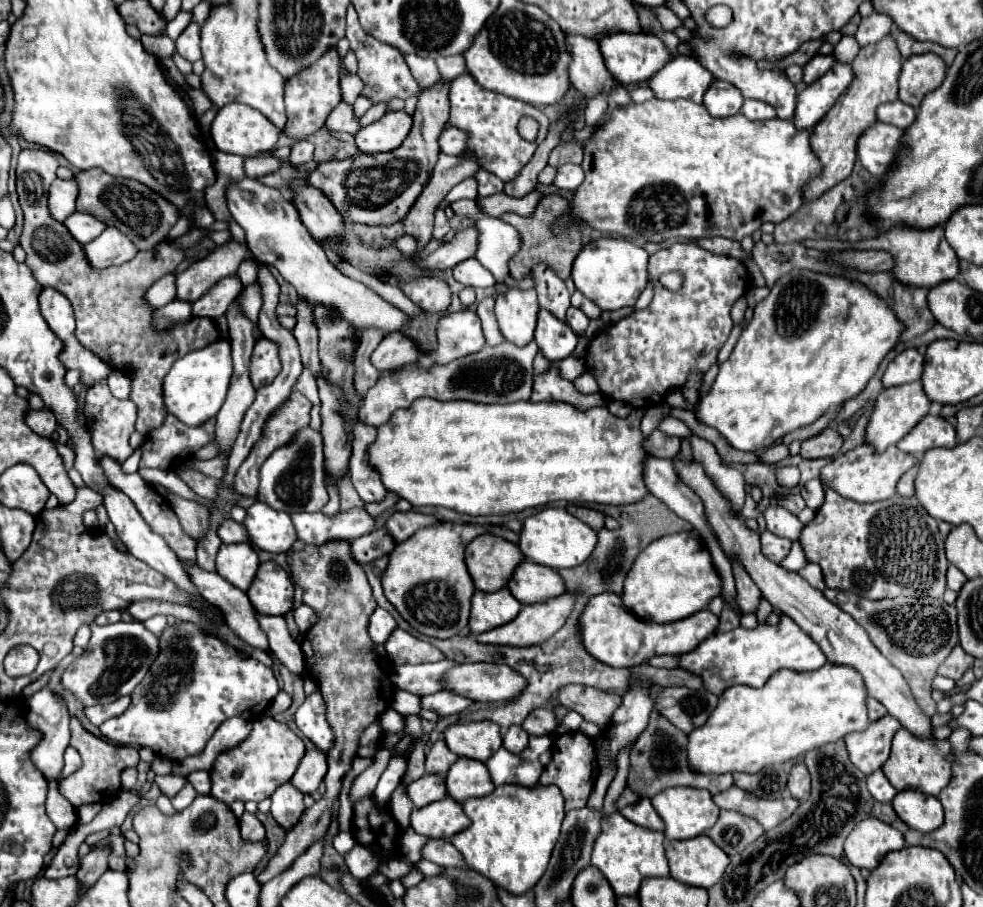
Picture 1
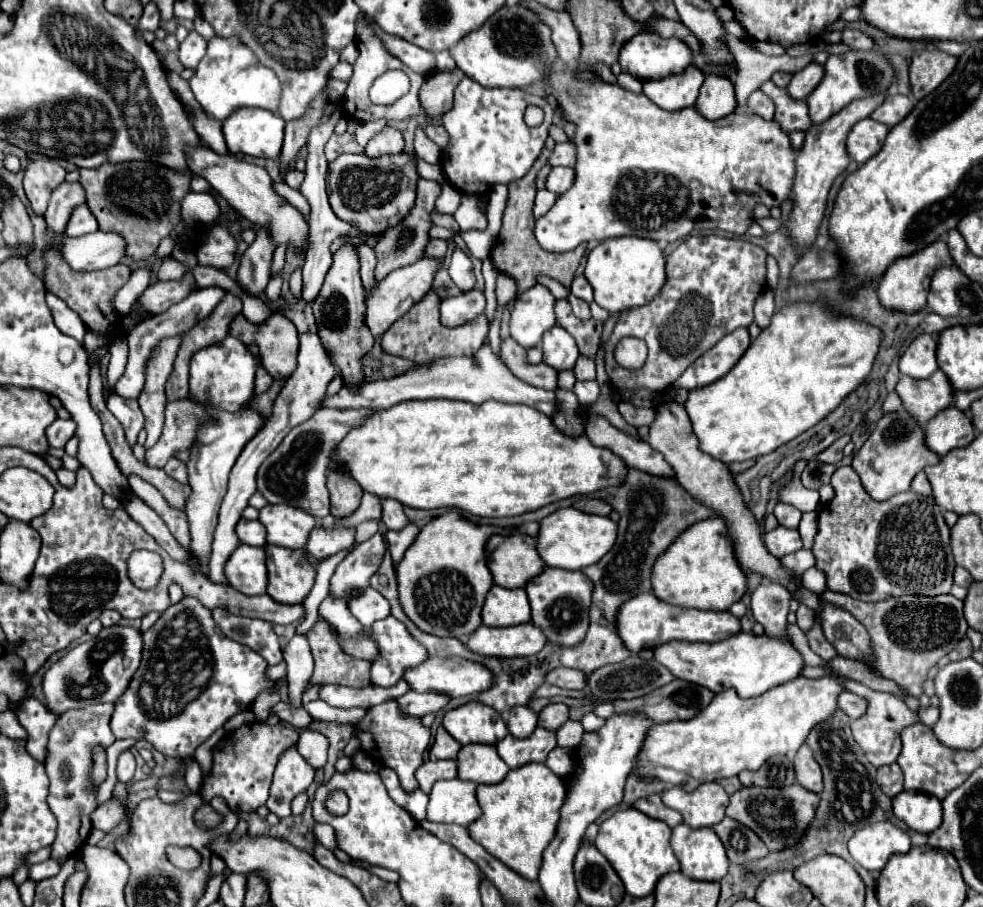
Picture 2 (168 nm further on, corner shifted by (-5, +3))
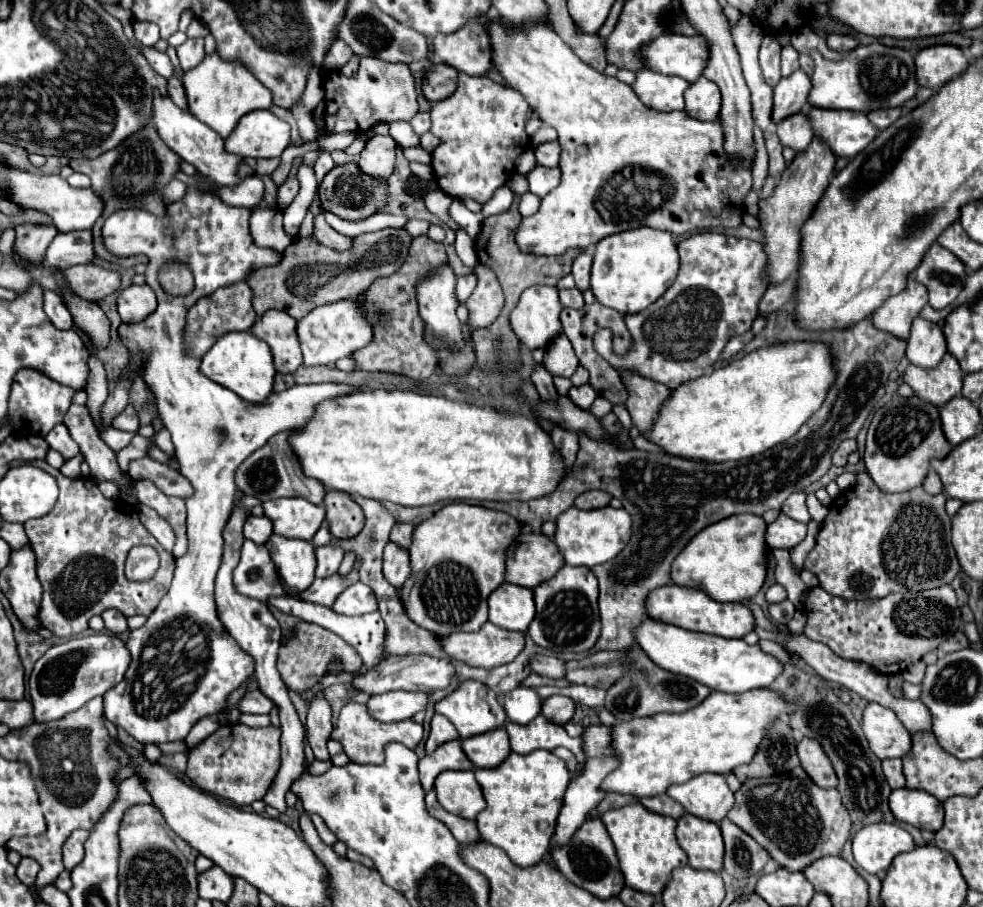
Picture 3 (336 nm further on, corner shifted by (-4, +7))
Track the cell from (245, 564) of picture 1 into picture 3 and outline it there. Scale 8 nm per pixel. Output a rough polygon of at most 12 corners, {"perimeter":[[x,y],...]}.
{"perimeter":[[244,540],[238,594],[266,602],[282,582],[266,546]]}

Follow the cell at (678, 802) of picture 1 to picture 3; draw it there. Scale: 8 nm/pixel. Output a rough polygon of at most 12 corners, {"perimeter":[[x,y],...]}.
{"perimeter":[[700,774],[666,794],[716,824],[734,806],[720,774]]}

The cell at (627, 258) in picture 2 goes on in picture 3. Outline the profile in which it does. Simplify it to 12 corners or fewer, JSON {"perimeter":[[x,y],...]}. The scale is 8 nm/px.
{"perimeter":[[640,226],[596,244],[590,288],[622,314],[670,288],[668,230]]}

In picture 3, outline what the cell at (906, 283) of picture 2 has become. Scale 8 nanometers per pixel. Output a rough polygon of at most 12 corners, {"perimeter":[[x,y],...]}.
{"perimeter":[[908,278],[904,292],[874,312],[874,328],[908,340],[928,290]]}

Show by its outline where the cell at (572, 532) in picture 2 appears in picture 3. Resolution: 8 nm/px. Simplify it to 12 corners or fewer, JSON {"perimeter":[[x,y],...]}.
{"perimeter":[[604,506],[558,516],[566,564],[592,568],[630,542],[632,518]]}

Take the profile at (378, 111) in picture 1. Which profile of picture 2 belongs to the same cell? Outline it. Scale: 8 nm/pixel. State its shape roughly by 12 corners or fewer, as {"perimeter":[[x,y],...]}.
{"perimeter":[[387,120],[359,122],[355,138],[361,146],[387,124]]}

